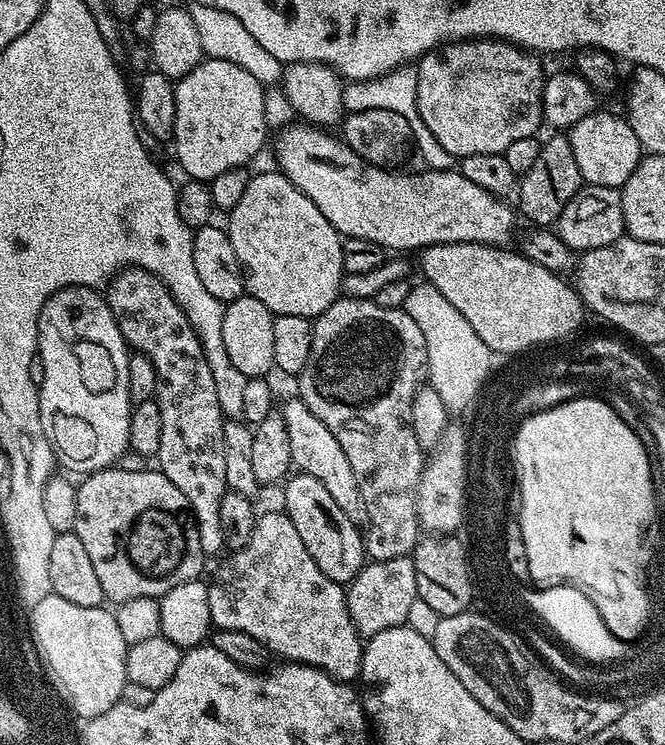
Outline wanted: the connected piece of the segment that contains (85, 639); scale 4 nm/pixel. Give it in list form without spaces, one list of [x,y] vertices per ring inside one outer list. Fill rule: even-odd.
[[[50,594],[33,608],[31,636],[51,687],[70,698],[78,714],[101,714],[121,703],[126,683],[128,643],[118,630],[118,622],[107,607],[74,606],[66,598]]]

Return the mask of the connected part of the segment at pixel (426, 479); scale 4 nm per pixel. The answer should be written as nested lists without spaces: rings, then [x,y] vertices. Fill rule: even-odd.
[[[458,422],[449,423],[444,429],[442,438],[429,451],[425,459],[423,474],[420,476],[418,494],[416,495],[416,513],[418,524],[430,534],[452,534],[464,518],[467,487],[467,455],[470,440],[467,429]]]

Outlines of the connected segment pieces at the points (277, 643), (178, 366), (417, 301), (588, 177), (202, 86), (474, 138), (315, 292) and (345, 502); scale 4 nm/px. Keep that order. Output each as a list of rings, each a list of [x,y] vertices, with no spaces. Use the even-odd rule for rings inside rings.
[[[277,510],[257,515],[250,542],[232,556],[216,572],[216,581],[208,584],[210,618],[217,629],[250,634],[258,638],[269,653],[277,652],[285,661],[308,664],[331,676],[337,682],[352,682],[359,677],[360,663],[364,657],[364,644],[347,610],[345,585],[334,582],[318,570],[318,562],[310,558],[310,550],[298,538],[294,522],[287,512]]]
[[[131,267],[115,273],[107,285],[106,299],[111,319],[118,322],[120,333],[123,334],[129,349],[148,358],[156,371],[154,399],[162,414],[162,446],[158,468],[166,478],[170,478],[170,482],[174,482],[174,486],[178,486],[178,490],[182,490],[191,515],[196,521],[198,542],[205,557],[212,558],[225,551],[222,526],[218,522],[218,510],[222,506],[225,492],[229,491],[224,457],[226,417],[218,406],[218,394],[214,394],[214,374],[210,374],[202,342],[172,296],[172,291],[157,276],[146,270]]]
[[[421,284],[409,289],[404,310],[414,318],[426,338],[427,362],[426,369],[430,386],[438,390],[443,404],[462,406],[468,402],[478,382],[482,380],[486,368],[486,344],[478,337],[474,328],[466,318],[459,314],[454,306],[438,290],[429,284]]]
[[[591,112],[567,133],[574,158],[578,161],[580,179],[585,185],[597,184],[620,188],[634,174],[642,158],[642,147],[627,119],[623,115],[611,116],[608,112]]]
[[[205,58],[200,65],[190,74],[180,77],[175,81],[176,86],[176,156],[184,167],[184,176],[211,182],[218,174],[222,174],[231,168],[243,168],[249,162],[251,156],[260,152],[264,144],[264,135],[270,132],[266,118],[264,117],[265,85],[254,78],[242,66],[234,66],[234,62]]]
[[[476,38],[470,40],[462,40],[445,44],[439,50],[433,50],[425,53],[420,57],[415,65],[416,69],[416,105],[420,111],[422,122],[426,122],[426,126],[430,130],[430,134],[434,134],[434,138],[438,138],[438,142],[442,142],[442,150],[446,150],[454,158],[463,158],[470,154],[503,154],[506,146],[511,146],[513,142],[518,142],[518,138],[530,138],[539,133],[542,128],[544,118],[544,107],[542,106],[542,98],[544,90],[542,87],[542,75],[540,76],[540,64],[535,55],[527,50],[521,50],[515,44],[507,42],[489,42],[484,38]]]
[[[260,172],[249,179],[246,194],[242,194],[238,206],[230,210],[232,216],[226,223],[226,231],[234,246],[234,254],[238,254],[240,266],[246,277],[247,295],[258,298],[276,316],[298,314],[315,318],[320,316],[341,295],[341,281],[345,277],[342,250],[342,237],[334,226],[291,184],[283,172]]]
[[[293,398],[286,401],[284,408],[282,407],[282,415],[286,422],[286,434],[290,434],[293,465],[303,475],[318,478],[318,482],[322,482],[322,486],[326,486],[326,490],[334,497],[334,503],[342,509],[342,514],[346,514],[346,518],[350,518],[350,522],[354,522],[357,526],[363,525],[365,519],[362,494],[358,494],[358,482],[354,482],[354,470],[350,470],[350,461],[346,458],[338,438],[330,434],[326,422],[322,422],[322,418],[315,417],[302,399]]]

